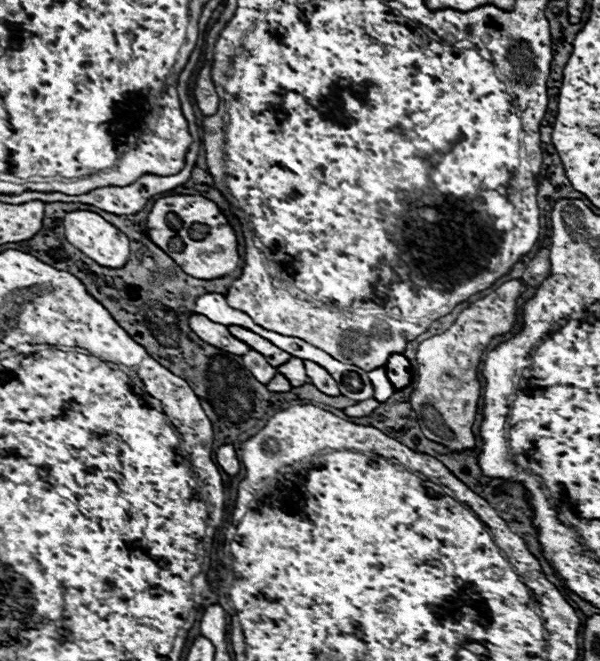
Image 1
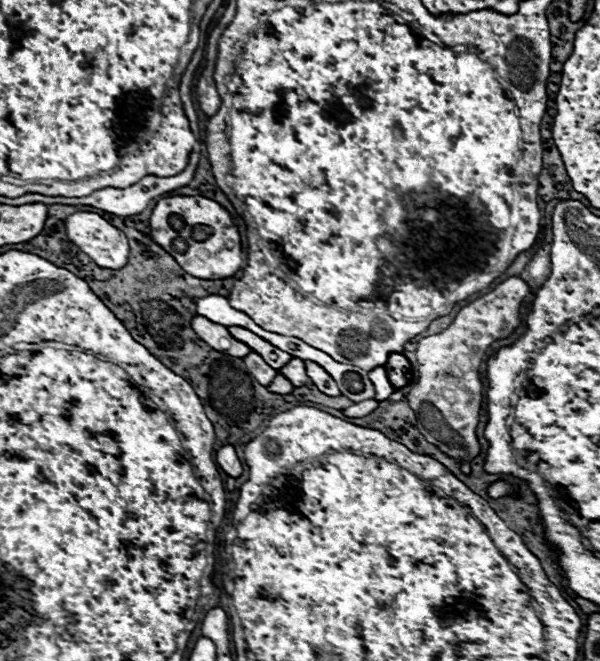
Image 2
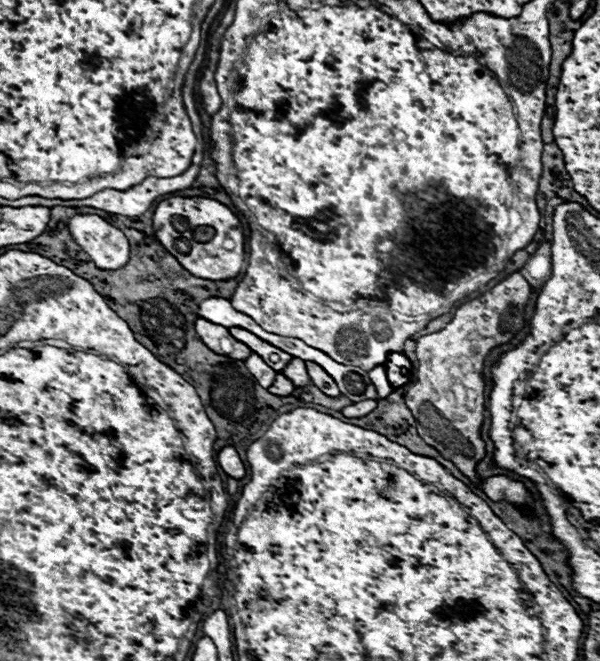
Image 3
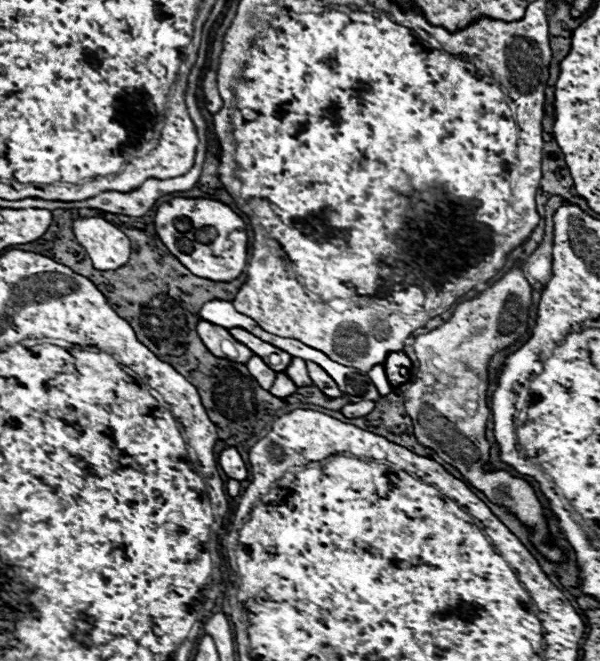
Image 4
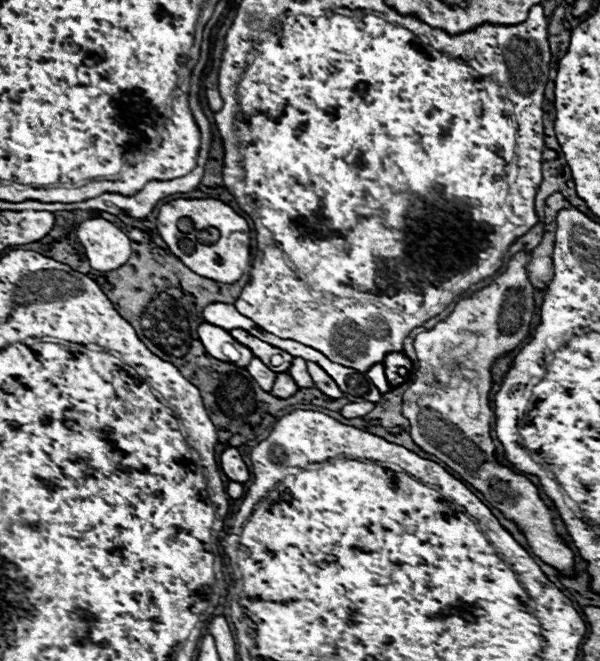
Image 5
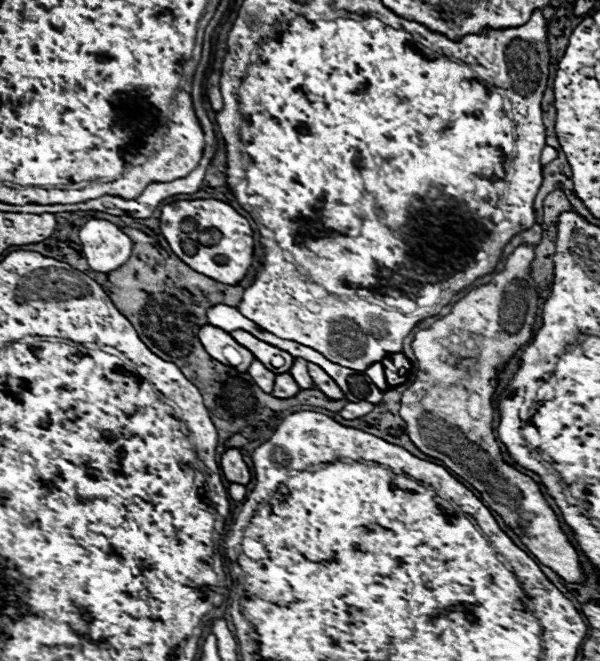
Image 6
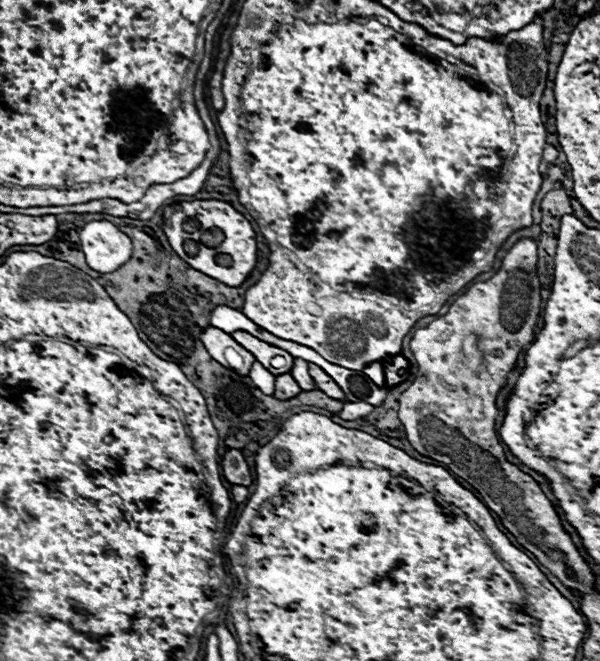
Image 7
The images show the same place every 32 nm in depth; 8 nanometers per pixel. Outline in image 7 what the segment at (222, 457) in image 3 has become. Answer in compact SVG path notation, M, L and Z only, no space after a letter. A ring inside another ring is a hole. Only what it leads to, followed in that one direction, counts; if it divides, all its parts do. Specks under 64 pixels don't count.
M228 450L222 458L222 472L224 478L230 484L240 484L240 486L250 486L252 484L252 474L250 468L242 456L240 450Z

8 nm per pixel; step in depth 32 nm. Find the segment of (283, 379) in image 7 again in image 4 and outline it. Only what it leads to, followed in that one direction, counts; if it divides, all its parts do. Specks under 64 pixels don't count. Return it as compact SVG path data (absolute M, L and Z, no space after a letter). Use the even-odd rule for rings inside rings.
M278 372L278 376L276 376L274 386L270 388L270 392L276 394L276 396L290 396L290 394L296 392L296 384L284 372Z

